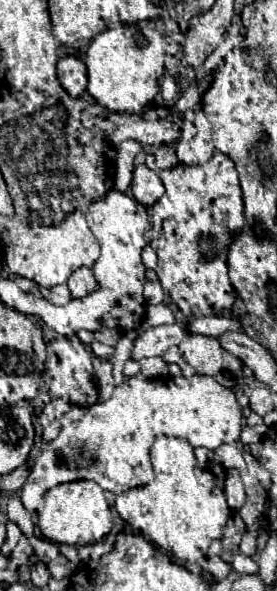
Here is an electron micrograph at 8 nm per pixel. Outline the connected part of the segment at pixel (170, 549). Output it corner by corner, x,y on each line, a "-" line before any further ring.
159,437
151,445
151,463
155,481
149,485
129,489
115,497
117,515
129,523
137,533
145,535
155,547
177,561
197,561
211,541
221,539
231,509
223,495
225,475
201,469
193,449
177,437

